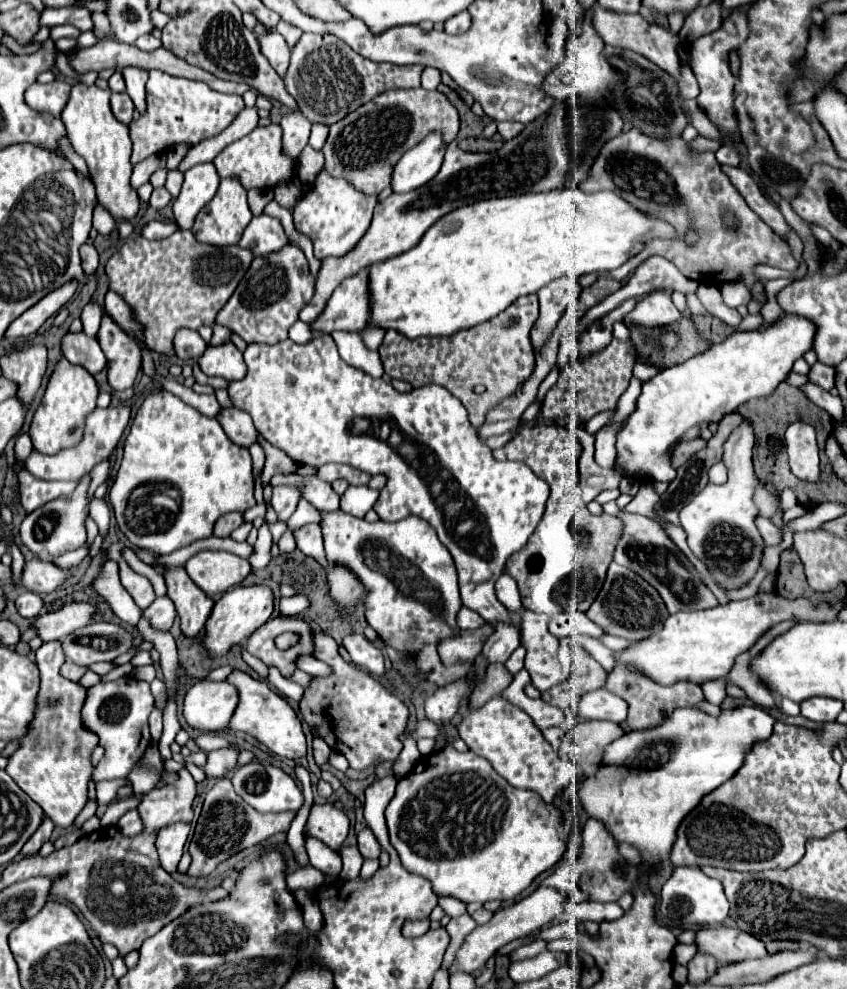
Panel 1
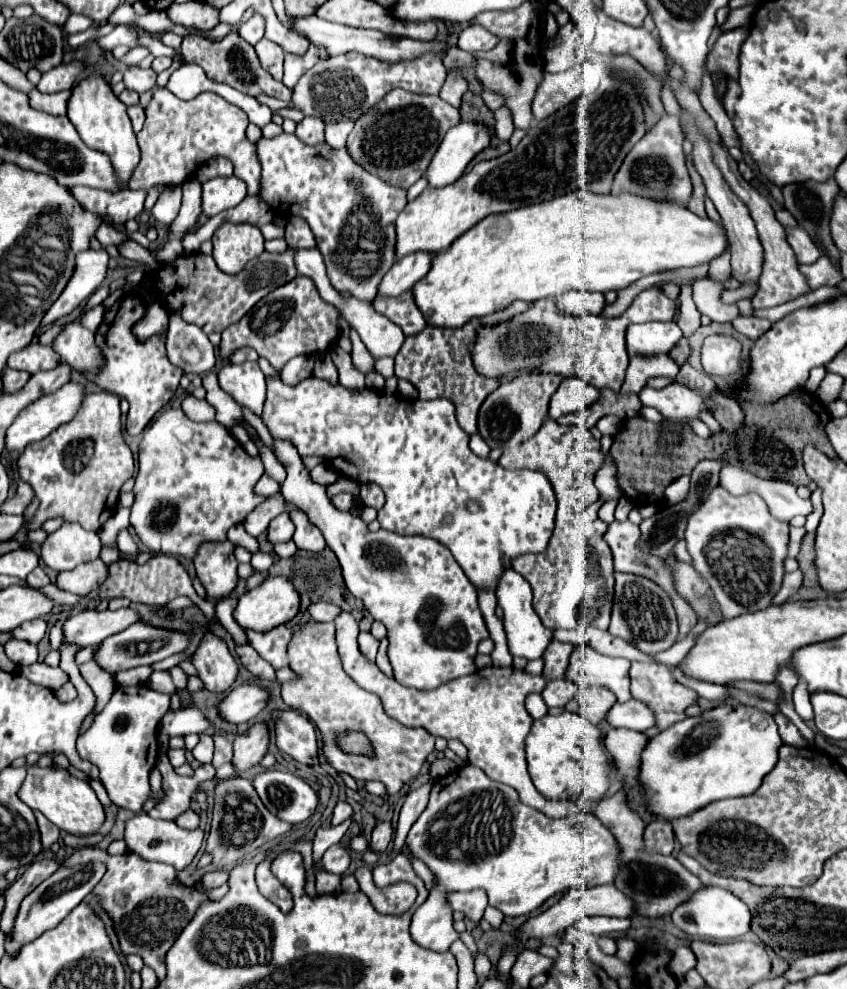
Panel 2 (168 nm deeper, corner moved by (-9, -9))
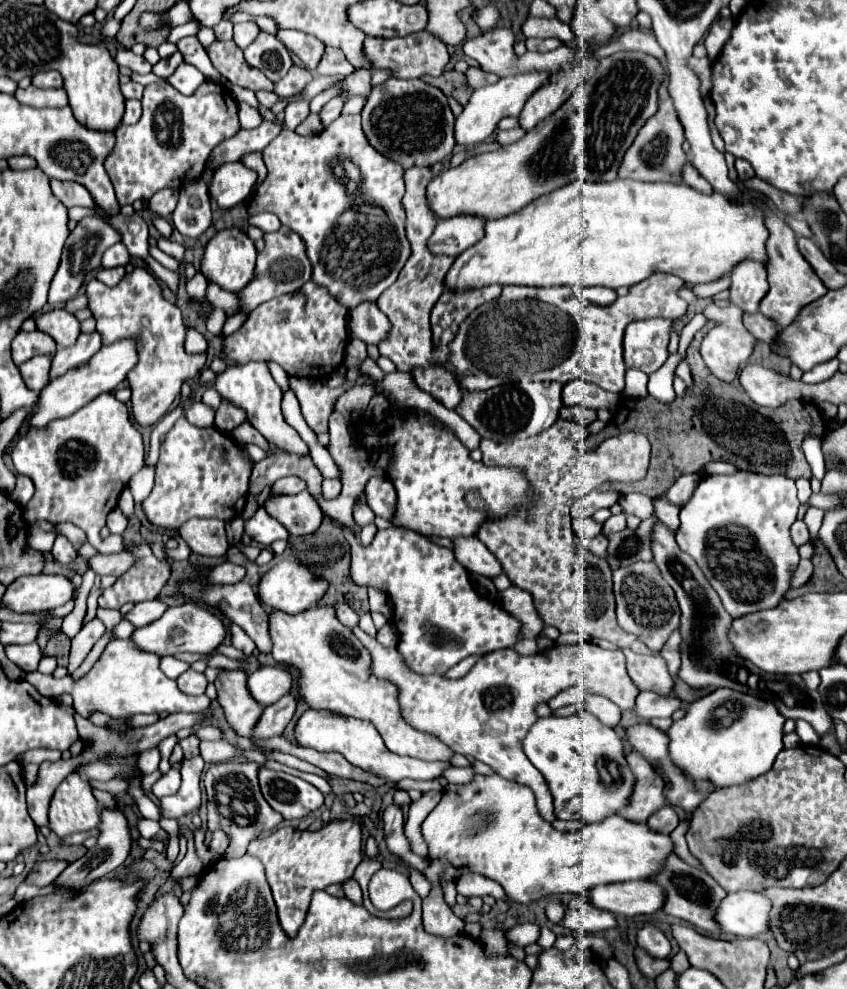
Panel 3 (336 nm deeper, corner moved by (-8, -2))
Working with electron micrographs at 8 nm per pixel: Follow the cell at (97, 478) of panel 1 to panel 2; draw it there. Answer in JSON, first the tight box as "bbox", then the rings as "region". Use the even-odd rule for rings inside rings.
{"bbox":[18,392,134,534],"region":[[[110,392],[88,394],[72,422],[60,426],[48,438],[30,444],[20,454],[18,472],[40,500],[34,518],[24,524],[26,534],[58,516],[78,522],[84,530],[98,532],[116,510],[122,484],[134,474],[132,450],[122,436],[120,398]]]}

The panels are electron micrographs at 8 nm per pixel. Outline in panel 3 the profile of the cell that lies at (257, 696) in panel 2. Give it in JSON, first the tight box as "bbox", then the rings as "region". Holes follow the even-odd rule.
{"bbox":[247,667,293,707],"region":[[[259,667],[247,677],[247,689],[261,707],[267,707],[287,695],[291,685],[293,675],[283,667]]]}

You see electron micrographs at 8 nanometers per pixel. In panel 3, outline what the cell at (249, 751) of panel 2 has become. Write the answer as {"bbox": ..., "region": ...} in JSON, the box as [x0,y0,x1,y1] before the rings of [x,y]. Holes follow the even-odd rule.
{"bbox":[253,695,297,739],"region":[[[285,695],[277,703],[265,707],[263,715],[259,717],[259,721],[253,727],[255,739],[271,739],[271,737],[281,735],[295,713],[295,703],[297,703],[295,697]]]}

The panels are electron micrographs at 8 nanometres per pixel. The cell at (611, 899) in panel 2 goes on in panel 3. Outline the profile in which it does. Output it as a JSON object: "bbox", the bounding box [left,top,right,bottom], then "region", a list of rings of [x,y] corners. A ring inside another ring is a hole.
{"bbox":[565,881,663,915],"region":[[[623,881],[623,883],[607,883],[595,885],[589,889],[587,897],[575,895],[565,905],[567,911],[579,909],[583,901],[589,901],[597,909],[605,909],[617,915],[647,915],[655,913],[663,905],[663,891],[655,887],[651,881]]]}

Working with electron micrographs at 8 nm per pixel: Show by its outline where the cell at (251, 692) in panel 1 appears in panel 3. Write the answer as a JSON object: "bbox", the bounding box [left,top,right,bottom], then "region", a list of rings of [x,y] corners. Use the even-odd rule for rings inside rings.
{"bbox":[295,709,449,781],"region":[[[307,709],[299,721],[295,723],[295,739],[301,747],[311,747],[315,751],[335,751],[335,753],[341,753],[349,763],[381,777],[381,779],[387,779],[387,781],[401,781],[405,777],[409,779],[437,779],[441,775],[441,771],[445,767],[449,767],[449,763],[441,763],[441,761],[435,761],[435,763],[427,763],[427,761],[421,761],[421,759],[413,759],[413,757],[399,757],[395,753],[391,753],[379,731],[375,729],[375,725],[371,721],[363,721],[363,719],[355,719],[355,717],[343,717],[343,715],[335,715],[331,711],[311,711]]]}

